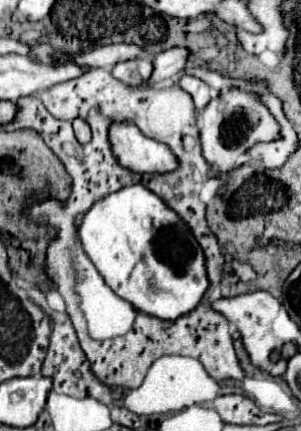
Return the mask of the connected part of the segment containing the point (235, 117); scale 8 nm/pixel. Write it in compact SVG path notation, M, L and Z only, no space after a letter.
M230 88L220 92L216 98L208 102L208 106L202 110L200 116L200 140L202 140L202 154L206 162L216 170L218 176L226 176L234 170L236 158L254 146L252 136L262 136L262 142L274 142L282 140L280 126L276 118L266 110L258 94L244 92L240 88Z

